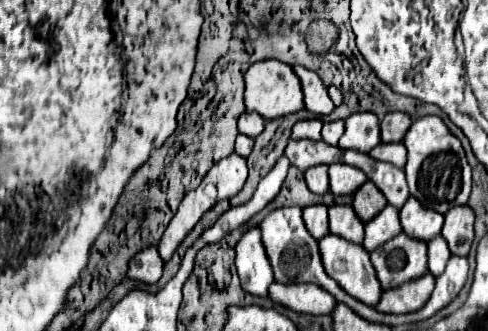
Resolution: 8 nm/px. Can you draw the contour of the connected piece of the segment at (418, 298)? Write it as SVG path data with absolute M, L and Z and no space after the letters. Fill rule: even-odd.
M425 274L423 278L405 282L393 290L385 290L377 304L377 310L393 312L393 314L419 310L429 300L429 294L433 292L433 282L435 282L435 276Z

